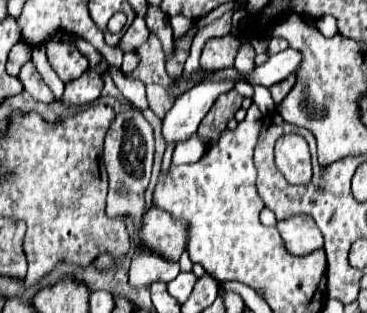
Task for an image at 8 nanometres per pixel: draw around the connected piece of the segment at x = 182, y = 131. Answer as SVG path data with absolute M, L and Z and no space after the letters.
M208 81L194 85L192 89L182 93L162 121L164 143L178 145L182 141L188 141L196 133L200 121L204 119L216 97L230 89L232 89L230 81L222 81L222 83Z

